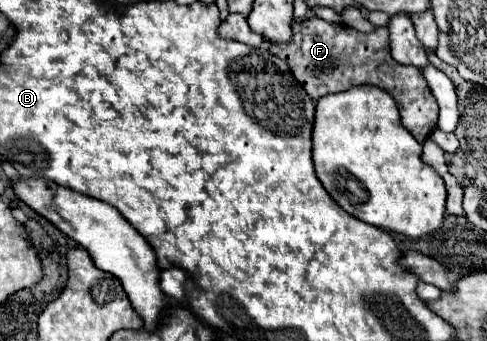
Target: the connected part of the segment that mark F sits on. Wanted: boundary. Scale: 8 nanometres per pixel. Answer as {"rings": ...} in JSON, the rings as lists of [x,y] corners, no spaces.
{"rings":[[[312,17],[308,21],[294,21],[292,39],[280,45],[268,43],[268,49],[272,55],[288,63],[292,75],[312,99],[346,91],[354,85],[374,85],[394,97],[402,115],[402,125],[414,139],[418,139],[418,143],[424,143],[424,139],[428,139],[436,129],[438,103],[430,93],[420,69],[400,65],[392,59],[386,27],[376,27],[372,33],[360,33],[348,25],[336,25]]]}

